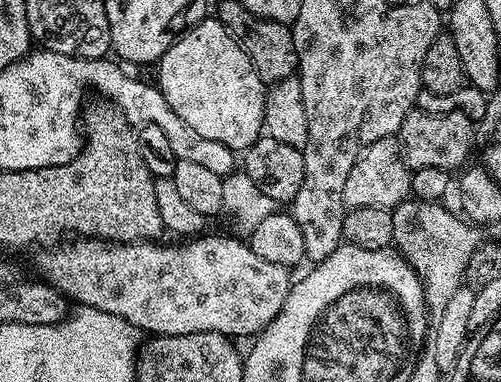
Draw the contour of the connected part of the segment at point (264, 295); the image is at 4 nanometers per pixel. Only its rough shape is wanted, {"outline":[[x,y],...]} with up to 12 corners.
{"outline":[[234,237],[76,239],[47,284],[148,335],[255,338],[289,270]]}

